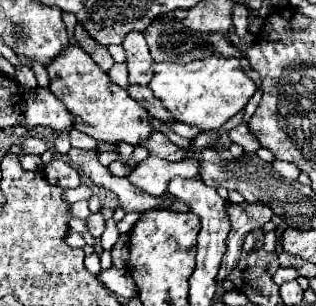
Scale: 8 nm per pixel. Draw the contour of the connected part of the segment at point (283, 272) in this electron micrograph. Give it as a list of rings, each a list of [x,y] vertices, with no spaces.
[[[279,268],[275,272],[275,276],[273,276],[273,280],[275,280],[277,286],[281,286],[283,282],[289,282],[289,280],[297,280],[297,278],[299,278],[299,274],[293,268]]]

